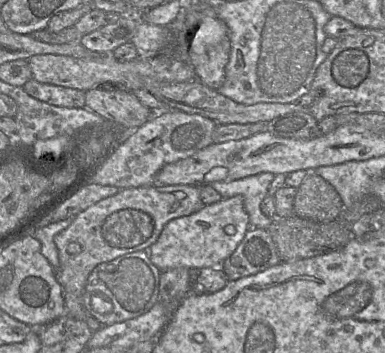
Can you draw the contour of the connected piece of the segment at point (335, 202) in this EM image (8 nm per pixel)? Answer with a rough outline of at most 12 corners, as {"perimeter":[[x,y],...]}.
{"perimeter":[[310,172],[297,188],[294,214],[314,222],[339,218],[337,190]]}

